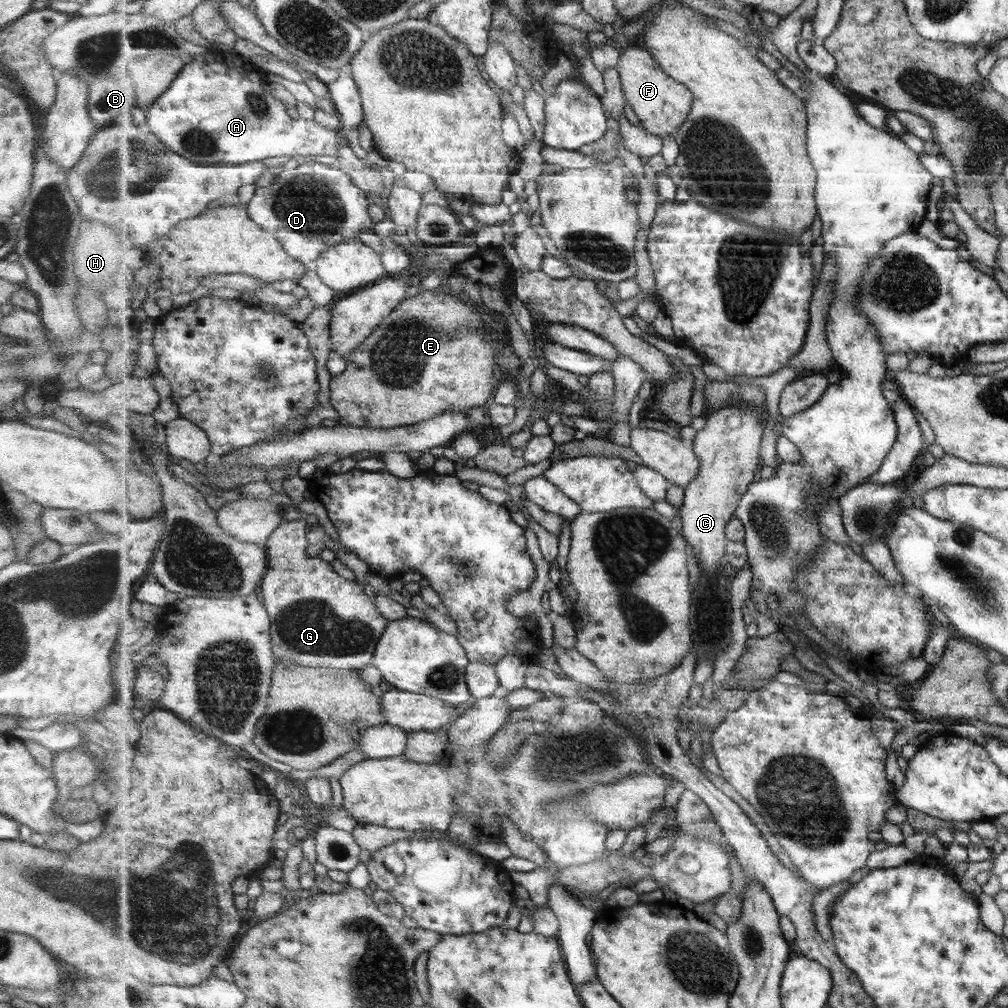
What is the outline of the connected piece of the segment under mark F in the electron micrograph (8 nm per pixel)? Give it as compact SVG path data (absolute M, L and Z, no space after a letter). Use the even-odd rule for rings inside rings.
M628 46L619 54L616 68L619 71L624 93L628 104L636 113L641 124L648 134L659 136L661 139L674 136L688 119L692 111L694 94L692 89L687 88L680 81L669 76L644 47Z

